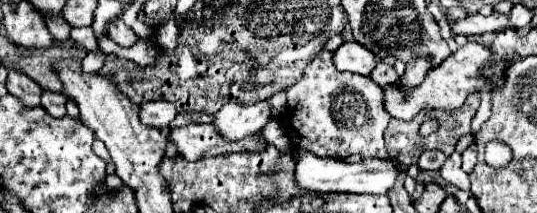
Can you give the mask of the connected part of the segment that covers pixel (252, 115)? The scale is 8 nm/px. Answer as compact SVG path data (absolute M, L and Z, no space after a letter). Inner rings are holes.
M268 102L224 104L214 114L214 126L218 134L228 142L236 142L250 134L260 132L268 120L270 120Z

